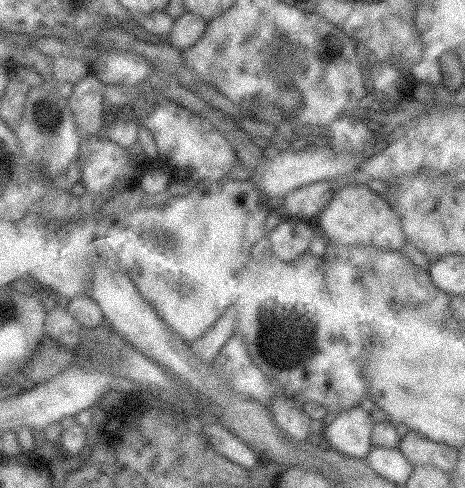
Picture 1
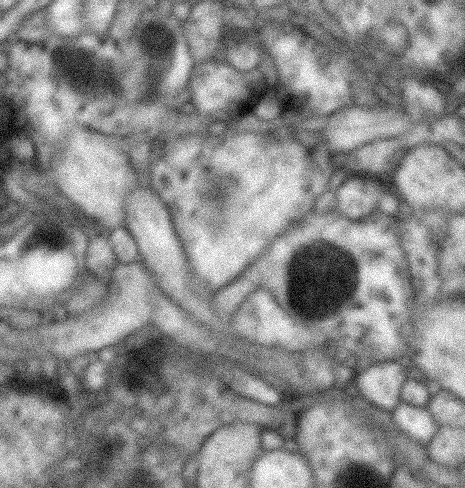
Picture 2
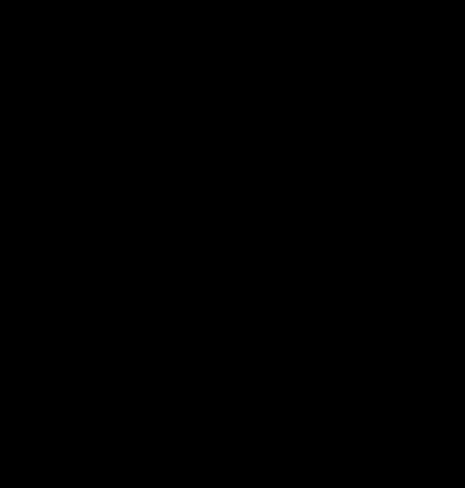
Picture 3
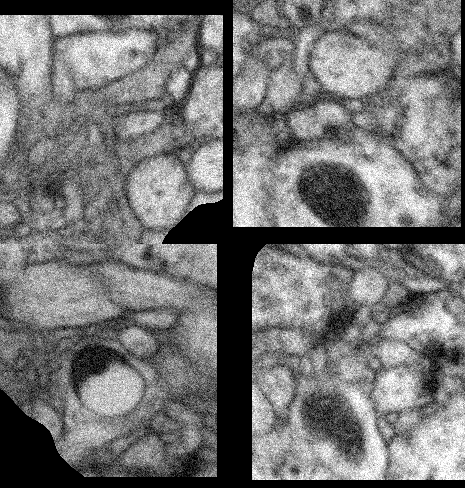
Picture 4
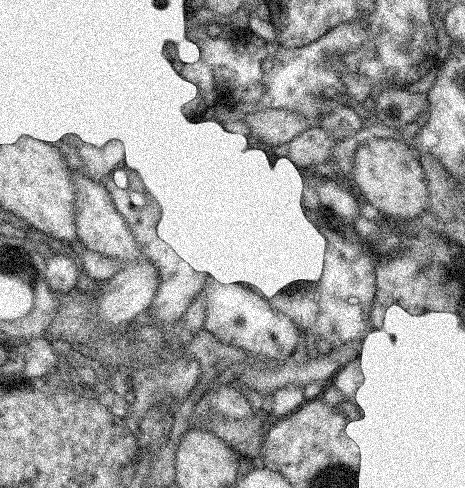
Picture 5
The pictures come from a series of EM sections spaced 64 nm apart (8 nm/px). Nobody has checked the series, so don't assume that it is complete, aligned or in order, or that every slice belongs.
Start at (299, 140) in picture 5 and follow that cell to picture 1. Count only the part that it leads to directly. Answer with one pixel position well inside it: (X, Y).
(308, 202)

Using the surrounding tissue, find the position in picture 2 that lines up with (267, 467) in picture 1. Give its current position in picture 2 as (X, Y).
(290, 403)

